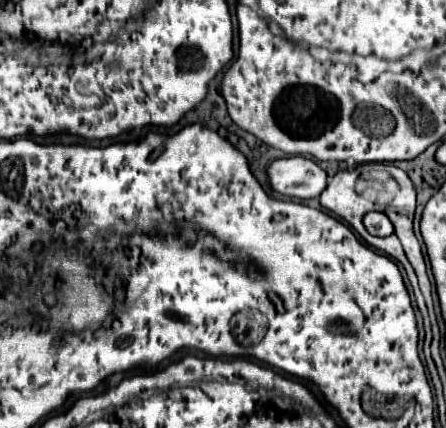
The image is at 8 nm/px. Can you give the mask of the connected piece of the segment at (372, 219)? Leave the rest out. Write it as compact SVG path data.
M370 212L364 216L364 226L372 236L388 236L394 232L392 222L382 212Z

